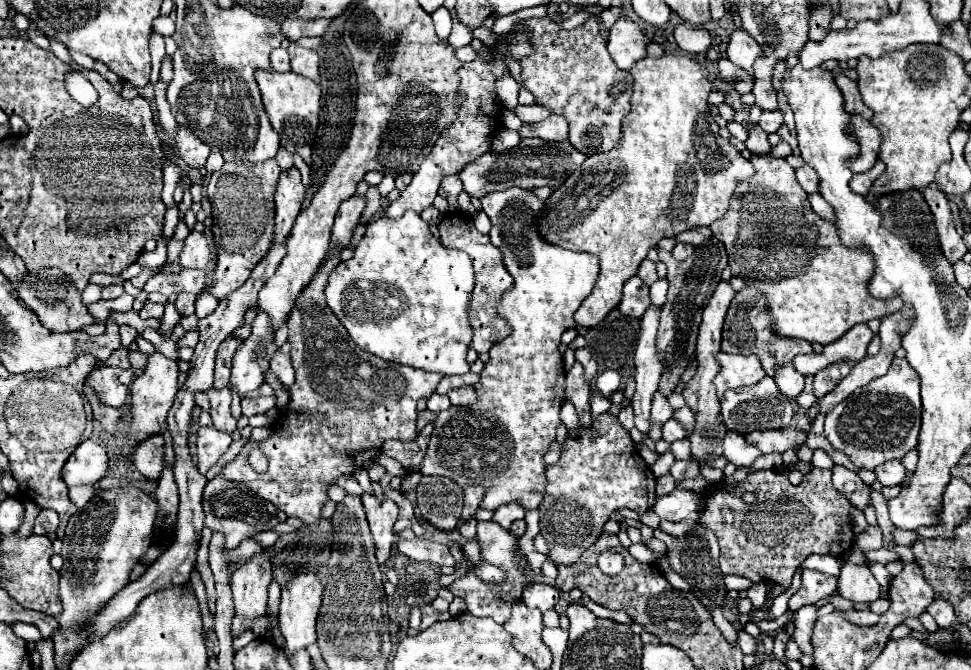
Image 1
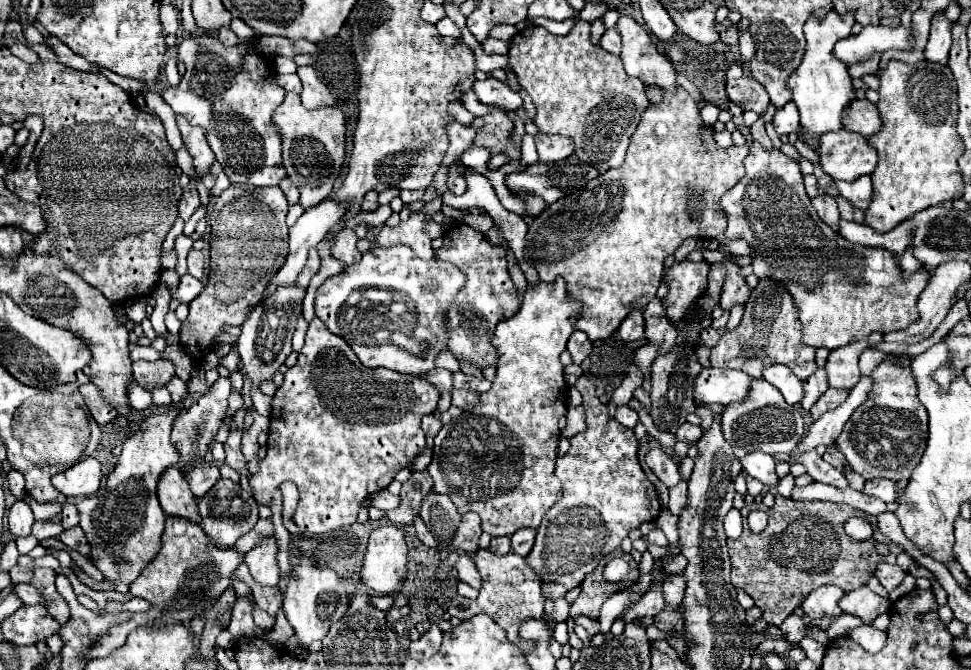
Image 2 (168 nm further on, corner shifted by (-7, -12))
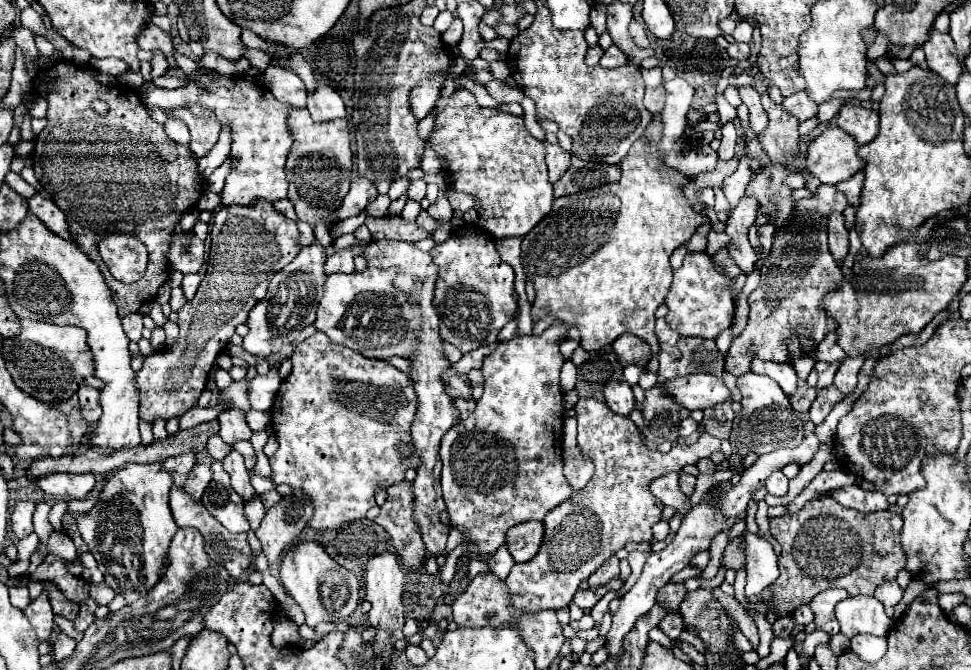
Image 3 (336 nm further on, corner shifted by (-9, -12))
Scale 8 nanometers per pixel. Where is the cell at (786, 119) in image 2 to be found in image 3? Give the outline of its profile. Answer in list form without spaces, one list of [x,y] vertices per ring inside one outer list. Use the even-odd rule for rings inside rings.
[[[797,92],[789,98],[785,98],[781,106],[791,116],[795,116],[799,122],[805,122],[817,114],[817,104],[811,104],[811,100],[809,100],[809,96],[805,96],[805,92]]]

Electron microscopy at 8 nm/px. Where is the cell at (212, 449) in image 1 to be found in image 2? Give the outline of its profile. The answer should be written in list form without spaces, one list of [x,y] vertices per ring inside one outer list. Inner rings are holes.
[[[201,464],[201,466],[195,466],[191,472],[187,472],[187,482],[189,482],[189,488],[195,496],[203,496],[207,490],[211,490],[215,486],[215,482],[219,480],[219,468],[213,466],[213,464]]]

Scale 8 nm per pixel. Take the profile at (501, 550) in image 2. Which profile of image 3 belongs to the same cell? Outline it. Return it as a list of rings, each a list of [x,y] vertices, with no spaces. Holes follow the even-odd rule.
[[[503,544],[495,554],[491,554],[491,556],[487,558],[487,564],[489,564],[489,570],[491,570],[493,574],[497,574],[497,576],[501,576],[501,578],[507,578],[507,574],[511,572],[515,560],[513,560],[513,556],[509,554],[507,546]]]

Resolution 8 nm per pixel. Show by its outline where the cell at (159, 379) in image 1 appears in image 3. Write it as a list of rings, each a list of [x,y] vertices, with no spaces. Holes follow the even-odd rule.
[[[161,462],[127,464],[107,480],[95,506],[77,518],[81,538],[95,556],[105,582],[117,594],[123,594],[127,604],[153,588],[161,578],[161,570],[165,570],[165,552],[179,530],[169,510],[171,484],[173,476],[163,470]]]

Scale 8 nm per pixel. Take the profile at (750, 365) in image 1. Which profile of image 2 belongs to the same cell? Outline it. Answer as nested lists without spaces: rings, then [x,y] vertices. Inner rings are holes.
[[[703,368],[694,379],[697,404],[731,404],[743,400],[749,392],[751,378],[739,370]]]

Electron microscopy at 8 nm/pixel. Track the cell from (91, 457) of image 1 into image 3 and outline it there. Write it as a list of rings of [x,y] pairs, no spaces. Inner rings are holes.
[[[59,472],[59,474],[47,474],[43,476],[37,486],[51,496],[65,496],[65,498],[85,498],[93,486],[95,486],[95,476],[93,474],[69,474],[69,472]]]

